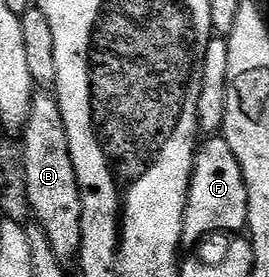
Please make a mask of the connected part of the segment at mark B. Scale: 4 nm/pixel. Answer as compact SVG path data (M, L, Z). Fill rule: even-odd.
M36 92L28 122L22 131L24 138L24 190L32 205L35 225L46 232L50 248L54 248L61 260L75 259L82 244L82 200L80 185L70 160L70 144L66 136L66 124L62 120L59 101L51 93ZM49 94L49 95L48 95Z

